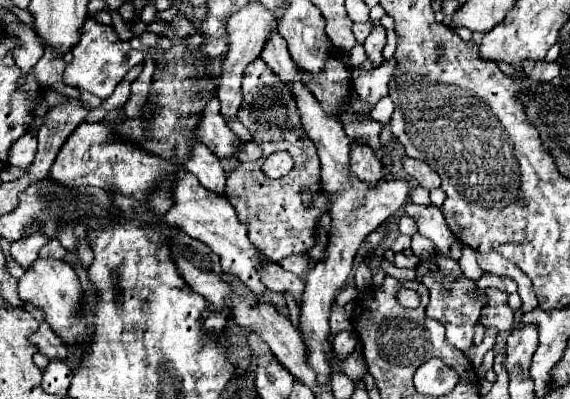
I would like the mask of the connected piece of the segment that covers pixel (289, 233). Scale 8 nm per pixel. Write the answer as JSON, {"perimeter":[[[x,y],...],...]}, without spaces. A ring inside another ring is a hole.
{"perimeter":[[[257,59],[247,65],[247,69],[243,73],[243,97],[245,99],[237,113],[237,119],[251,131],[255,143],[263,149],[263,159],[275,151],[287,151],[295,163],[293,163],[293,169],[281,179],[269,179],[269,177],[265,177],[265,173],[261,169],[249,169],[249,163],[239,163],[237,169],[233,173],[229,173],[225,197],[235,207],[237,217],[241,217],[241,221],[245,221],[249,225],[249,239],[253,241],[253,245],[259,247],[259,251],[267,259],[281,261],[281,259],[289,257],[291,253],[307,253],[315,243],[313,233],[317,227],[317,219],[321,213],[327,213],[327,207],[329,207],[329,203],[327,203],[329,197],[321,189],[317,149],[315,149],[313,141],[309,141],[307,133],[303,133],[303,129],[301,129],[301,121],[299,121],[297,105],[293,105],[293,97],[289,97],[289,91],[283,89],[281,81],[277,81],[277,77],[273,77],[273,73],[269,73],[269,67],[265,65],[265,61]],[[303,187],[307,187],[313,193],[313,207],[309,207],[309,209],[305,209],[301,203]]]}

